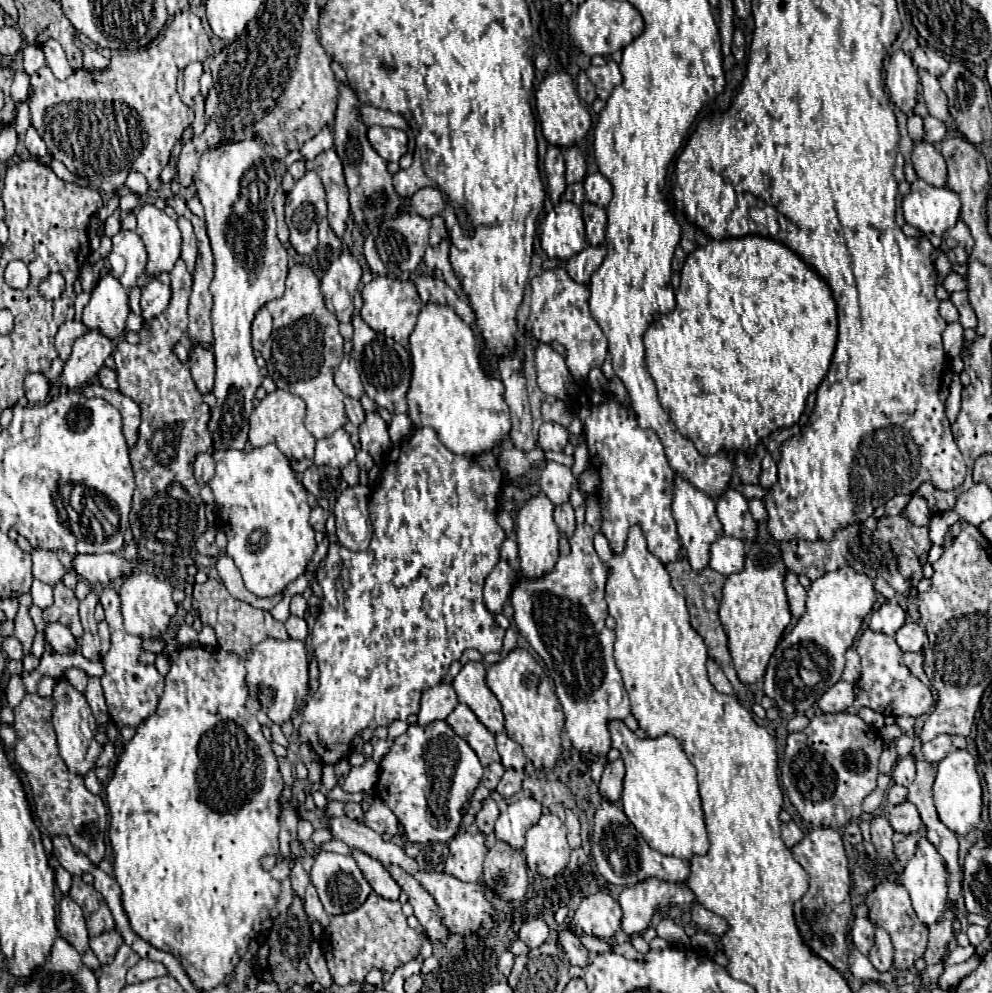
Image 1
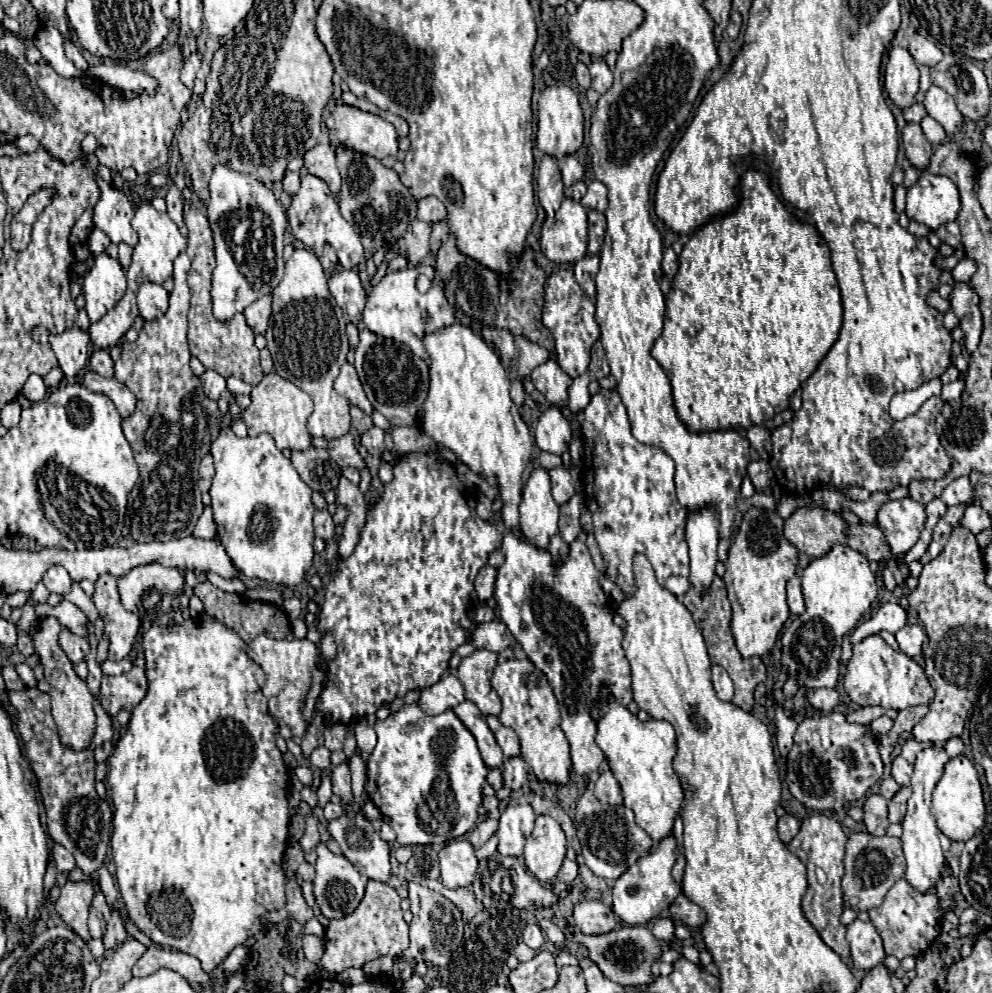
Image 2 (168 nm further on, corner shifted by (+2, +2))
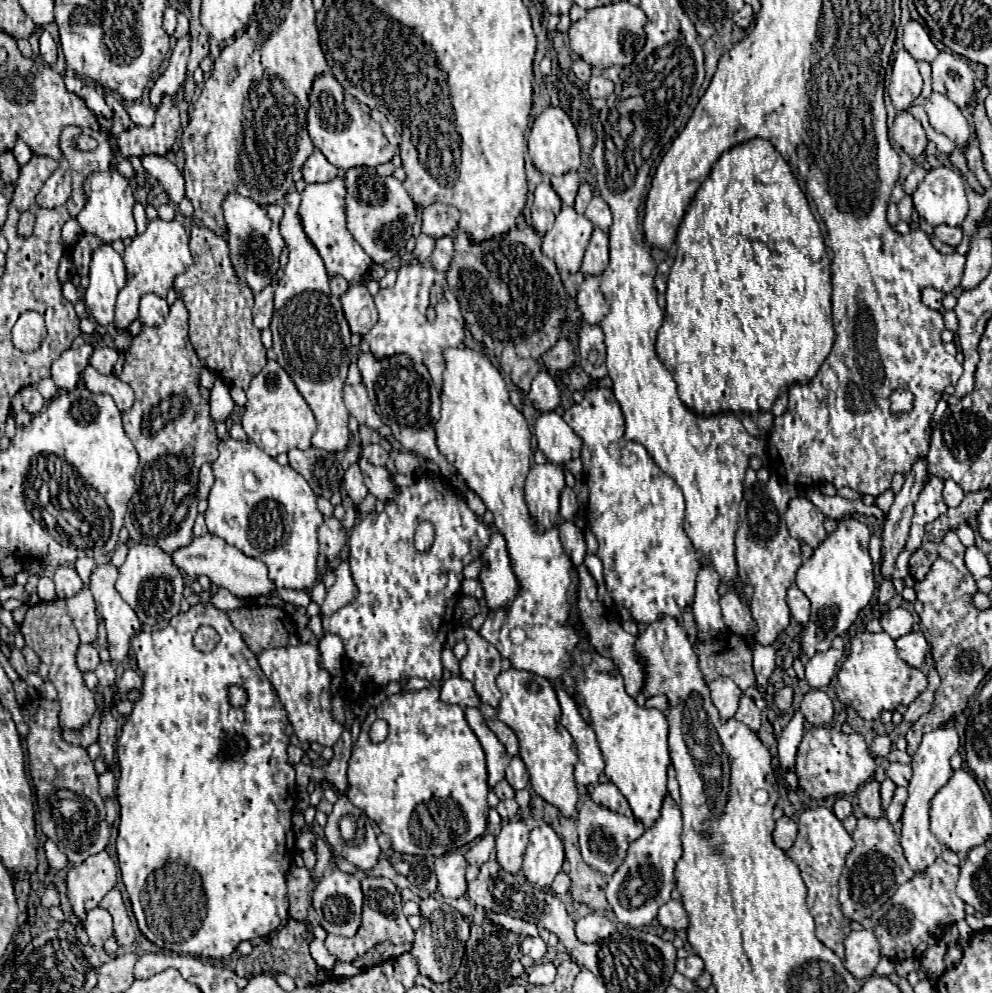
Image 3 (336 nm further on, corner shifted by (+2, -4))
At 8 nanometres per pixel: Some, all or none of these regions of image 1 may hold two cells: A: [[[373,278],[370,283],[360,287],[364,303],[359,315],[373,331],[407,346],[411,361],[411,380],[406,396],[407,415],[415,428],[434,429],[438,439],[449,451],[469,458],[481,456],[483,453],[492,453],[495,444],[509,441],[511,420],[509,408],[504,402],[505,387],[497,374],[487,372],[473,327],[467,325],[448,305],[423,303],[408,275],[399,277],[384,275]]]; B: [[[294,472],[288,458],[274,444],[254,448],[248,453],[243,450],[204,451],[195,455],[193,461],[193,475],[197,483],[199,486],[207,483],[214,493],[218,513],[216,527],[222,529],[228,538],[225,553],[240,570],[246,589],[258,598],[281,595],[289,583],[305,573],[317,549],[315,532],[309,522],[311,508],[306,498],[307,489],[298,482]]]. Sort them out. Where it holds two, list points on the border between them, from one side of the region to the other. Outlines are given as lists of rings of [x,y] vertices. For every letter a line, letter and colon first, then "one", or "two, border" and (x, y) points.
A: two, border (424, 303), (418, 311), (414, 327), (406, 340), (407, 345)
B: two, border (213, 452), (215, 466), (208, 483)

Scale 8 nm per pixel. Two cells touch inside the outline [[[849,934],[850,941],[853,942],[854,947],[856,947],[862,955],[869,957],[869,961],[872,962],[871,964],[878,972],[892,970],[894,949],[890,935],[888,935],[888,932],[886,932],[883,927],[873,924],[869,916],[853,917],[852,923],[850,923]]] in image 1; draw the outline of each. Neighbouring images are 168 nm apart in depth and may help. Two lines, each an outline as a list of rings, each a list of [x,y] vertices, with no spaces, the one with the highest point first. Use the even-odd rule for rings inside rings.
[[[869,916],[853,917],[849,928],[850,941],[862,955],[869,955],[875,942],[875,924]]]
[[[875,925],[875,942],[869,951],[869,961],[878,972],[892,970],[894,949],[890,935],[880,925]]]

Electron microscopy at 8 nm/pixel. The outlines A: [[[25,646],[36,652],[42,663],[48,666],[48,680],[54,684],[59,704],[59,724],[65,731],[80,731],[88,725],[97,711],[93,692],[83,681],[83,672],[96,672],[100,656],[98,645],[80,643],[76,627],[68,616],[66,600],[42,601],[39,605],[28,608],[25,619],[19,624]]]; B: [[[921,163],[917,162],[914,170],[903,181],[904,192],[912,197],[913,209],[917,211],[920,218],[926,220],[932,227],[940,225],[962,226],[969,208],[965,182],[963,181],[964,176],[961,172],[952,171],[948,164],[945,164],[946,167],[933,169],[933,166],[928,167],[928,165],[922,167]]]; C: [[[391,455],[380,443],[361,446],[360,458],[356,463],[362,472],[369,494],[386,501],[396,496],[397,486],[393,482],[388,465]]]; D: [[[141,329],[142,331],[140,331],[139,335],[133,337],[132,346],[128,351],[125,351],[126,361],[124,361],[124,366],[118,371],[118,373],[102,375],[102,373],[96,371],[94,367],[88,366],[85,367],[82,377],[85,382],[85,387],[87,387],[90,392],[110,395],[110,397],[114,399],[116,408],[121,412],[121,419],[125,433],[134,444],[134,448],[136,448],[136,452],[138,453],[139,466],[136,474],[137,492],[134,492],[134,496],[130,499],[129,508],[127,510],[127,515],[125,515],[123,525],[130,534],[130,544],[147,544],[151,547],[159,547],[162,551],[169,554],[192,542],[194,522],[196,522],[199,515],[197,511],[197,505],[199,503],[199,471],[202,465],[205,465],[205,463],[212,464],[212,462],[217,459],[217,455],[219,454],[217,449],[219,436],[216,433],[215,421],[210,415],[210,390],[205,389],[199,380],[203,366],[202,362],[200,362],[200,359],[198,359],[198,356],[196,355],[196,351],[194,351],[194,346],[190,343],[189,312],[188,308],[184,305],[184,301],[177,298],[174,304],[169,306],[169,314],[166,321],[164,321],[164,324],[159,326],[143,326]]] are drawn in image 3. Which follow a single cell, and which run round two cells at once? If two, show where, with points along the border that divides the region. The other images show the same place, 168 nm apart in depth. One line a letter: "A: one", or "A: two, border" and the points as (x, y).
A: two, border (81, 643), (75, 650), (75, 663), (82, 672)
B: two, border (929, 167), (921, 181), (912, 195)
C: two, border (360, 456), (363, 456), (373, 464), (387, 466)
D: two, border (115, 375), (130, 387), (134, 396), (131, 407), (121, 413)

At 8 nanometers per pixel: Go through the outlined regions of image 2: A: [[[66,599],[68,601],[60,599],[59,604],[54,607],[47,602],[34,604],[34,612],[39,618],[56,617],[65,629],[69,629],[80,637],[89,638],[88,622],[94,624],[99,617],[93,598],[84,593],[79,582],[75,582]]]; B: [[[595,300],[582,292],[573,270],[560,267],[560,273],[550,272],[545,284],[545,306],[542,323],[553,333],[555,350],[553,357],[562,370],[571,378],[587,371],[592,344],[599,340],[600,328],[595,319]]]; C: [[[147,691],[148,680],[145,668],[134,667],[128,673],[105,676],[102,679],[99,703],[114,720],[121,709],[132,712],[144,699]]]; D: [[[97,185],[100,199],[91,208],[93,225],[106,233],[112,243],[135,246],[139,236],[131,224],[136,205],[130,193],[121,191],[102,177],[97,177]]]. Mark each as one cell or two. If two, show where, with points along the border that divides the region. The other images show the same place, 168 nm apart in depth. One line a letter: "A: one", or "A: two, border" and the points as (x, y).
A: two, border (68, 601), (73, 602), (89, 621)
B: one
C: one
D: one

